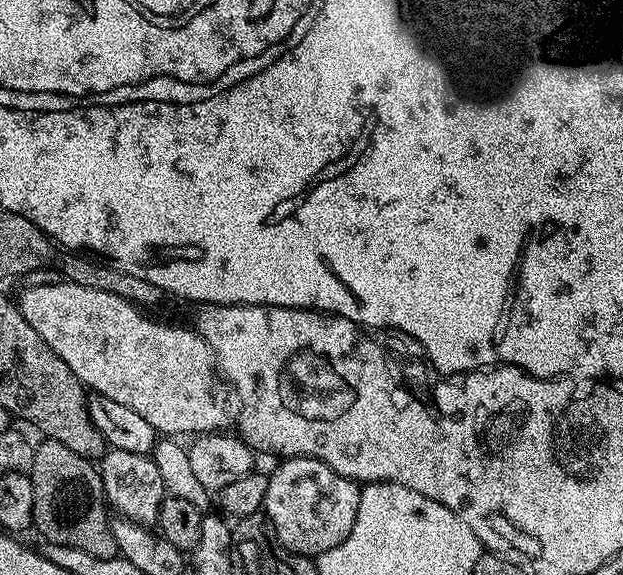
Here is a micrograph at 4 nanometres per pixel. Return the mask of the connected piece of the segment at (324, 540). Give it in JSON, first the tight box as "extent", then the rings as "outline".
{"extent":[262,456,361,558],"outline":[[[289,456],[277,464],[280,465],[273,472],[267,473],[262,512],[276,531],[280,545],[299,556],[313,558],[318,558],[326,550],[334,550],[354,526],[361,485],[338,475],[329,464],[312,456]]]}

